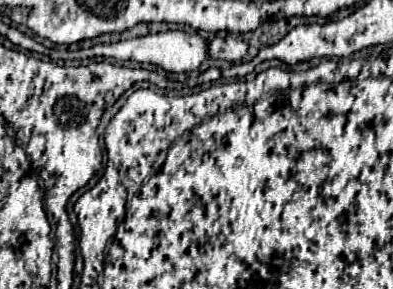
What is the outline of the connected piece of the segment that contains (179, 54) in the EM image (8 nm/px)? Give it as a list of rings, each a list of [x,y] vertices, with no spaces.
[[[167,31],[167,33],[157,33],[157,35],[145,35],[145,37],[135,37],[119,43],[99,43],[87,49],[85,57],[107,57],[115,61],[137,61],[137,63],[153,63],[163,67],[165,71],[173,73],[183,73],[183,71],[195,71],[203,59],[207,57],[207,41],[201,39],[199,35],[189,35],[185,31]]]

